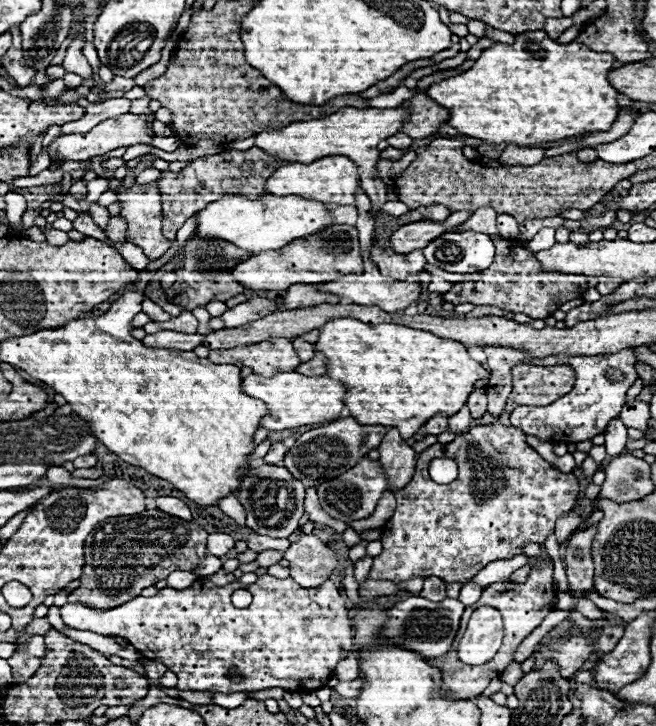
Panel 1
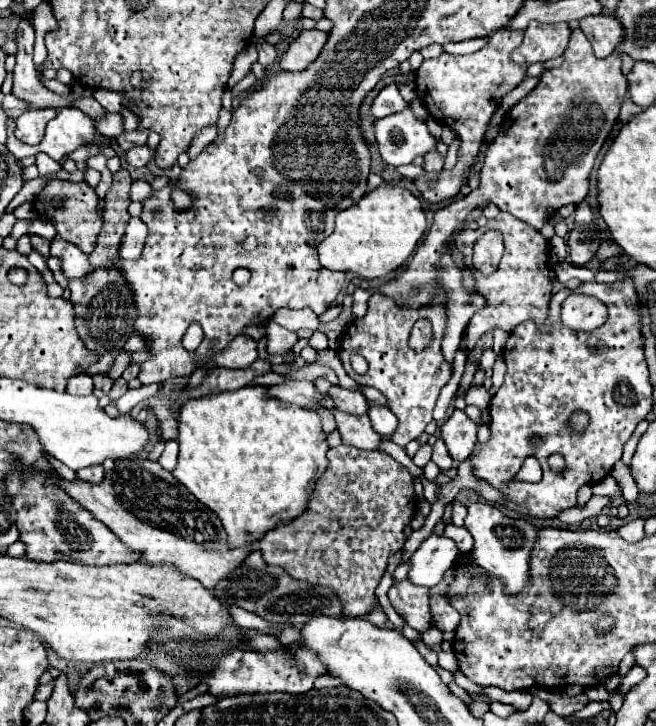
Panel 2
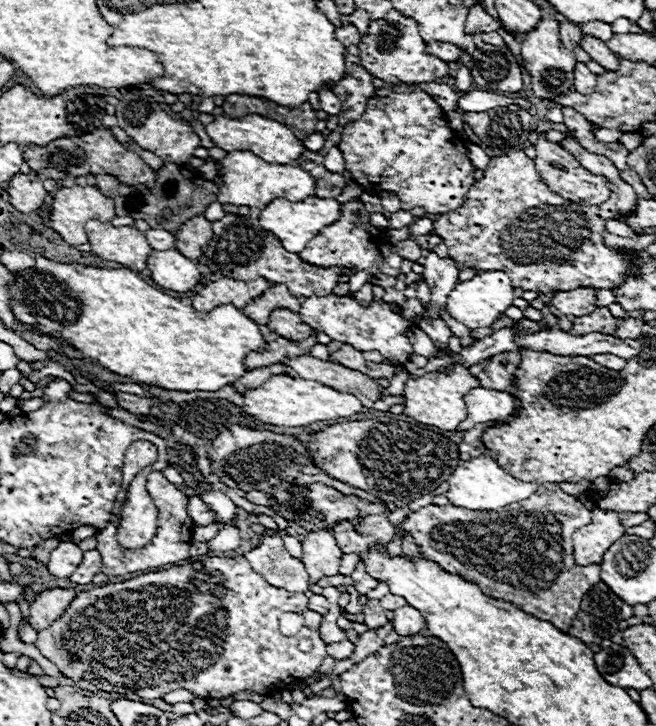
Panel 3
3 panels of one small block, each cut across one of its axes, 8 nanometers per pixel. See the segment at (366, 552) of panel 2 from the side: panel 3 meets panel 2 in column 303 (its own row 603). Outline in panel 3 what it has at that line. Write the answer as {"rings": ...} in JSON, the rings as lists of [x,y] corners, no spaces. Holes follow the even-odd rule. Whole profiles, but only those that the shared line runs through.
{"rings":[[[542,484],[526,502],[516,502],[506,510],[462,510],[452,504],[430,504],[418,512],[410,512],[402,522],[404,532],[410,532],[420,546],[420,554],[438,562],[446,572],[460,574],[468,582],[480,586],[480,590],[492,598],[514,602],[520,610],[534,614],[540,620],[552,622],[560,630],[568,632],[574,614],[580,610],[582,596],[594,582],[600,582],[600,566],[576,566],[572,550],[572,534],[590,522],[590,510],[576,498],[558,488],[558,484]]]}

